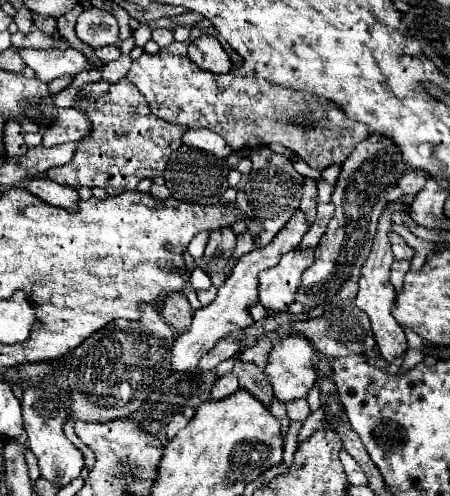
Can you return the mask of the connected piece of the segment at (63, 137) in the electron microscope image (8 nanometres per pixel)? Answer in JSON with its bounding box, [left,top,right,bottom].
[43,108,91,146]

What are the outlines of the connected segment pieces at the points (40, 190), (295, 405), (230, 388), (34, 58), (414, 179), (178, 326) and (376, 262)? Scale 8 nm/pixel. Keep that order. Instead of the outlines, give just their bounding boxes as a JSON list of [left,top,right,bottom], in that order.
[[27,178,79,210],[285,400,309,420],[211,372,239,400],[21,48,95,82],[399,172,429,194],[163,294,193,332],[355,202,407,362]]

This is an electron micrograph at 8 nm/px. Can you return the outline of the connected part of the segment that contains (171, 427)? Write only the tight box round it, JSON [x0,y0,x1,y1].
[167,408,195,440]

